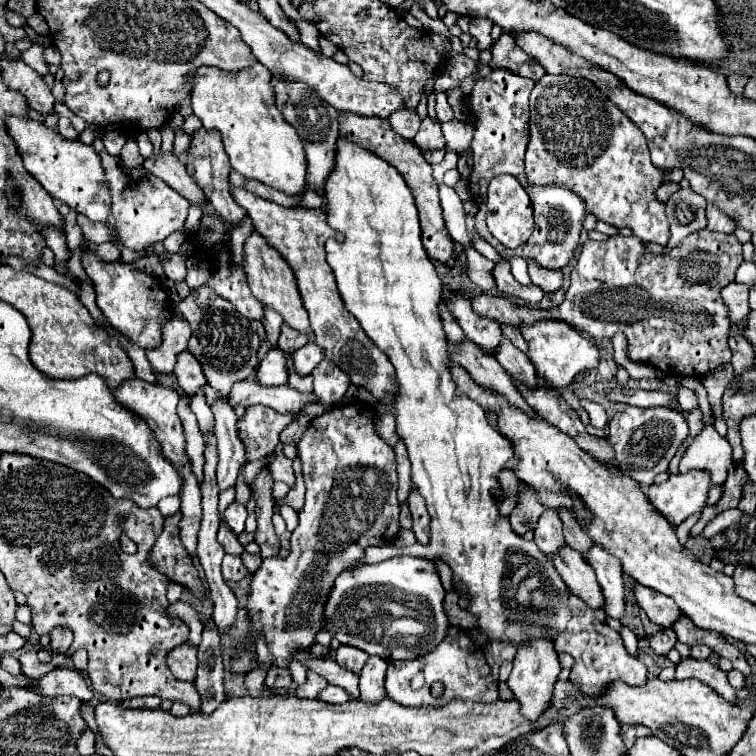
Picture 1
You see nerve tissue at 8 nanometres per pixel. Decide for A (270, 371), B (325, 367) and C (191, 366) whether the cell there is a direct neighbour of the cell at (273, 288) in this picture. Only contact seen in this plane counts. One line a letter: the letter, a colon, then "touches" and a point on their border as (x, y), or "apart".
A: apart
B: apart
C: apart

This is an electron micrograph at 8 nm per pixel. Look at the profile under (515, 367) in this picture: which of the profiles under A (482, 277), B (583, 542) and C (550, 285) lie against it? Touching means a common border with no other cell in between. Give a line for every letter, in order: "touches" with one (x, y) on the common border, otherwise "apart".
A: apart
B: apart
C: apart

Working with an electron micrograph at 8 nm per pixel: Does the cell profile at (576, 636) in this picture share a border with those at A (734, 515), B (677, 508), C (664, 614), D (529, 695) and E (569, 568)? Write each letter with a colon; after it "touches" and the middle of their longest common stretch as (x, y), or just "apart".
A: apart
B: apart
C: apart
D: touches (554, 646)
E: touches (585, 602)

